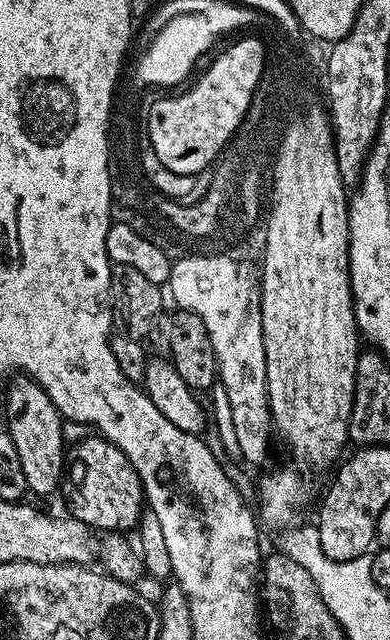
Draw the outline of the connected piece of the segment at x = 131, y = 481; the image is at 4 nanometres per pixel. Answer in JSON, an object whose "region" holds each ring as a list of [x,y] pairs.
{"region":[[[100,434],[92,435],[79,441],[74,448],[72,445],[67,452],[67,488],[69,484],[69,500],[73,503],[71,515],[88,528],[105,534],[128,533],[128,528],[129,531],[136,529],[141,522],[145,490],[123,450]]]}

